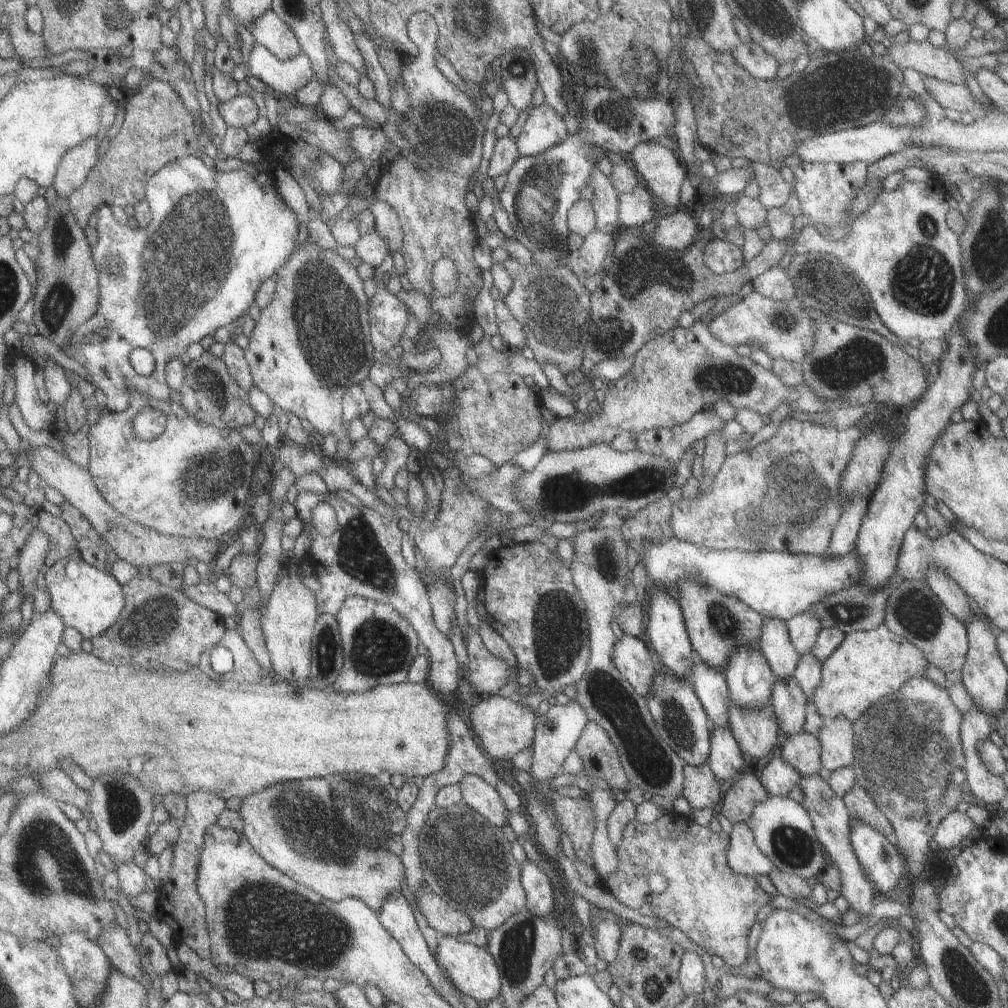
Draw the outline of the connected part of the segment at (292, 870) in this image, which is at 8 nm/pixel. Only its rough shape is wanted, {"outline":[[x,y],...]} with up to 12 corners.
{"outline":[[332,778],[243,798],[245,833],[272,866],[335,901],[381,911],[407,868],[362,846]]}

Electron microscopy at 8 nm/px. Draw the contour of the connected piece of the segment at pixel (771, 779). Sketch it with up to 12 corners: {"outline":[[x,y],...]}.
{"outline":[[781,755],[762,770],[760,782],[772,797],[786,797],[800,773]]}

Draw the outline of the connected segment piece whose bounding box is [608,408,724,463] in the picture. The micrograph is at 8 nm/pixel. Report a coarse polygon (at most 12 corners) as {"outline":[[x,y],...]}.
{"outline":[[713,408],[671,427],[620,431],[608,444],[676,463],[720,429]]}

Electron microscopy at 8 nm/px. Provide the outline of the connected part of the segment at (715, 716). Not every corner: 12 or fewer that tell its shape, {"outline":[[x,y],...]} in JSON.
{"outline":[[700,661],[690,680],[711,728],[726,727],[725,671]]}

